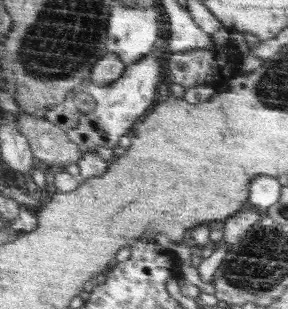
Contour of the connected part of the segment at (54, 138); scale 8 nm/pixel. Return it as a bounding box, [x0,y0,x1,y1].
[16,111,82,170]

